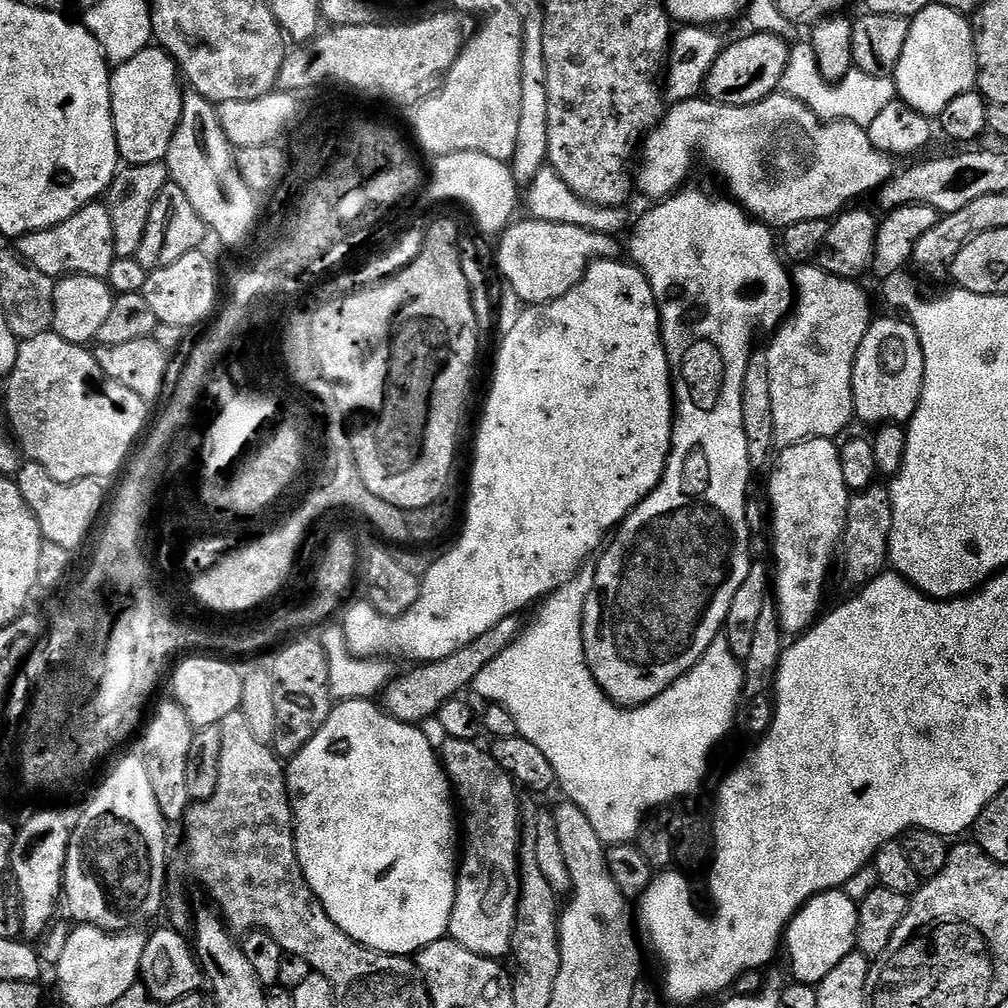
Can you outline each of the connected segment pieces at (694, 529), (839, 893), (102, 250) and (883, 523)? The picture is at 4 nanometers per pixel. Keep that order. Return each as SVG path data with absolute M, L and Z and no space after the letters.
M685 187L667 200L653 203L652 209L641 218L640 224L633 226L628 248L626 244L626 252L632 255L631 263L648 279L656 303L656 312L660 315L660 342L664 346L668 370L672 377L674 419L672 444L669 446L664 473L652 493L628 513L627 518L618 525L614 535L607 541L603 549L604 557L596 564L596 577L591 577L588 594L584 597L584 610L578 620L584 643L584 661L588 663L588 669L592 672L597 687L617 706L639 706L648 703L666 691L679 676L684 676L703 658L704 651L711 648L713 642L721 635L724 619L730 610L730 602L734 602L738 586L746 582L754 566L754 560L748 553L748 472L750 473L752 467L748 461L748 447L742 430L742 382L748 361L754 355L752 339L756 336L756 327L775 329L794 307L790 272L778 251L773 229L749 216L731 199L719 200L716 196L707 196L692 187Z
M842 890L823 892L810 898L796 912L786 931L786 952L788 964L792 967L791 979L798 984L813 986L822 982L842 958L856 948L856 922L859 912L857 901Z
M100 198L86 202L84 207L61 224L25 233L19 237L18 243L20 243L19 255L38 270L42 270L42 274L53 278L72 275L107 278L110 266L116 264L114 226L107 203Z
M873 486L863 494L856 494L848 502L848 518L844 525L844 535L842 543L838 548L838 568L844 575L844 580L848 584L863 586L869 584L875 576L881 575L885 571L888 559L888 531L892 525L892 506L890 503L890 492L887 487L879 488Z

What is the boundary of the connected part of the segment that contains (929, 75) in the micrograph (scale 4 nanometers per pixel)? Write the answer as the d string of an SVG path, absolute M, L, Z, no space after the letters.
M930 2L926 10L911 17L894 79L897 97L927 118L938 118L954 98L973 91L978 69L969 17L942 2Z

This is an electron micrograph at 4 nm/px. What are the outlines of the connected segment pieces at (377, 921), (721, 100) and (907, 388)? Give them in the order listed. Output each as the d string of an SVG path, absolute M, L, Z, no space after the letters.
M346 700L337 703L324 719L324 725L306 742L298 755L291 757L286 764L286 796L290 801L290 816L296 819L294 827L294 847L296 863L304 881L316 897L317 904L323 908L330 922L343 932L348 939L378 952L381 956L411 957L426 946L445 939L451 913L456 905L456 880L458 881L458 824L452 821L454 816L454 797L450 791L448 777L438 759L437 749L427 742L419 727L403 724L389 716L372 700Z
M760 32L757 36L744 36L729 43L710 66L710 74L704 83L703 95L722 106L750 106L762 102L780 88L782 74L786 74L790 44Z
M873 319L866 330L866 338L862 338L862 346L858 346L858 354L852 371L852 406L857 421L875 426L904 426L912 419L916 408L920 405L920 395L924 385L924 359L916 332L907 319L880 320Z

